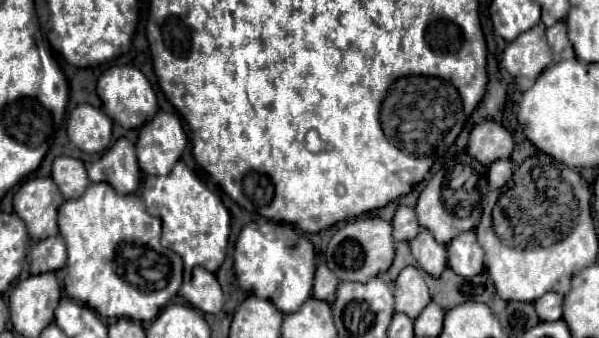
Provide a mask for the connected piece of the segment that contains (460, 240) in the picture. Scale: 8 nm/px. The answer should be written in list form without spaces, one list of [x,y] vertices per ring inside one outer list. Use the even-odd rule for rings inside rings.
[[[475,231],[457,235],[449,245],[449,267],[461,277],[473,277],[483,271],[483,249],[477,243]]]

